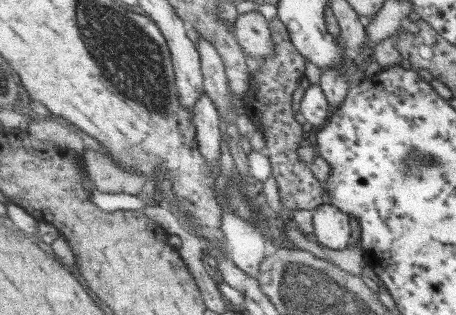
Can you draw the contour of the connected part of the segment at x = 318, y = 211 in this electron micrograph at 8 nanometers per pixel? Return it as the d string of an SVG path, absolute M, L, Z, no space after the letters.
M324 203L314 210L316 241L330 249L347 249L352 239L350 214L332 203Z

